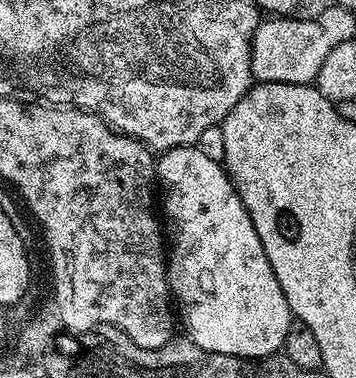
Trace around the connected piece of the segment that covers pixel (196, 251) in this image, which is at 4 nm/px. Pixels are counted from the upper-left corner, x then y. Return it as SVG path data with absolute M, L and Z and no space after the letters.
M179 145L163 150L156 157L156 181L164 192L166 218L166 260L168 288L175 304L184 312L187 336L198 347L211 353L235 357L271 357L284 348L286 331L293 315L278 287L278 279L262 251L262 239L250 223L250 215L219 160L203 153L196 145Z

